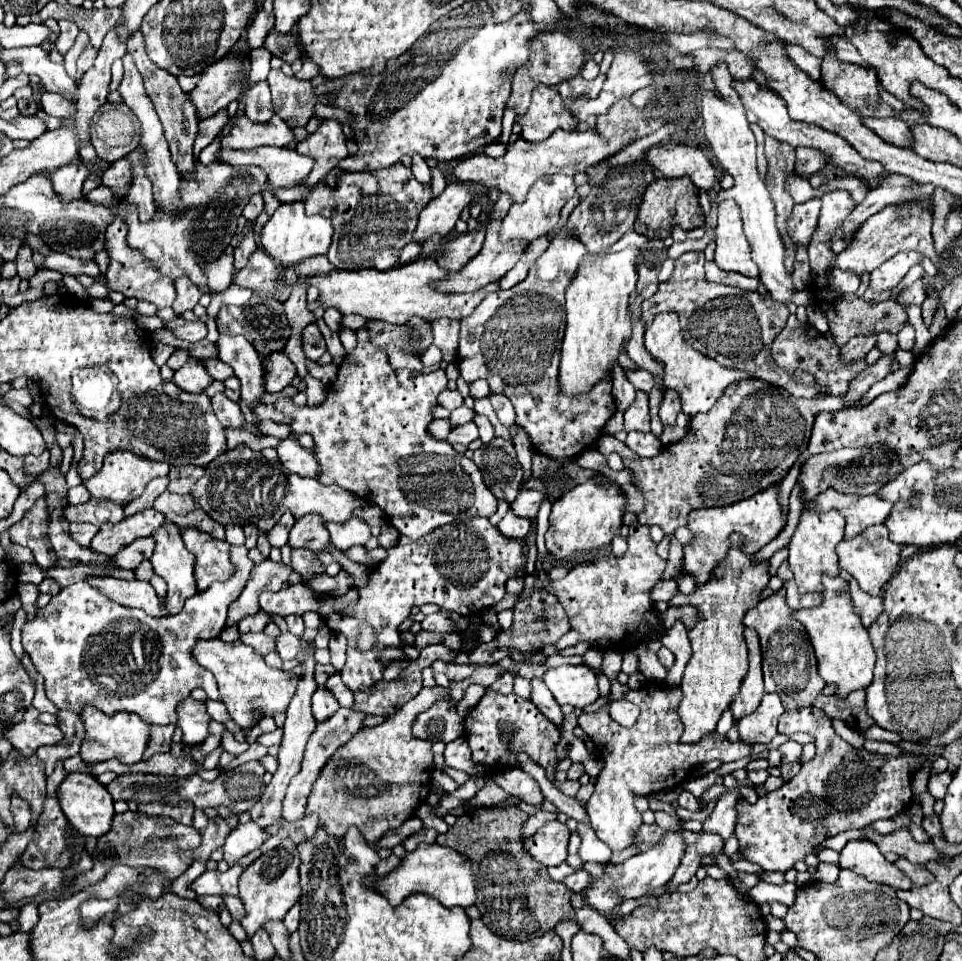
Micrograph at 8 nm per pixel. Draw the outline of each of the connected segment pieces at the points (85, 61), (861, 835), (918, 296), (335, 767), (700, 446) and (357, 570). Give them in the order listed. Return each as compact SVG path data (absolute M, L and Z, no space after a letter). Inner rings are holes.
M88 47L84 49L84 53L80 55L80 59L78 59L78 67L80 67L80 73L86 73L92 65L94 65L94 59L96 59L96 49L92 47L90 51L88 51Z
M844 831L844 833L840 833L840 835L827 838L822 842L822 846L824 849L842 851L844 845L846 845L850 839L868 839L868 835L866 835L864 831Z
M916 281L912 283L910 287L906 287L902 293L900 293L900 305L910 305L910 303L916 303L916 305L922 305L922 301L926 299L926 287L922 281Z
M496 663L476 669L472 677L460 683L452 683L450 689L442 689L438 685L422 687L420 693L414 699L410 699L404 707L400 707L400 711L396 711L386 723L376 727L364 727L346 745L342 745L338 753L334 753L332 759L326 763L326 769L322 769L308 797L308 809L320 815L320 821L326 827L328 835L340 839L350 825L356 825L366 837L366 841L374 845L386 831L400 827L408 817L412 817L412 813L426 801L432 789L430 777L434 771L430 751L432 743L420 741L412 735L412 723L416 715L420 715L434 701L438 701L442 693L458 699L464 695L464 689L470 683L490 687L500 677L502 671L504 669ZM334 775L366 775L366 777L354 779L354 783L350 781L350 787L336 789Z
M744 379L730 385L710 411L692 417L692 429L688 429L682 441L666 445L662 453L652 459L624 459L624 465L636 473L638 487L644 491L646 507L644 513L638 515L638 523L658 525L664 533L674 533L678 527L686 525L688 513L694 509L726 507L780 481L808 447L814 417L824 409L830 413L838 411L844 407L842 403L844 397L832 395L826 399L796 399L784 389L776 389L774 385L756 379Z
M332 543L328 545L328 549L326 549L338 563L340 563L340 567L342 569L346 569L350 575L352 575L352 579L354 579L354 585L356 587L364 587L366 585L366 581L368 581L368 567L366 565L360 565L360 563L354 563L352 559L348 559L348 557L344 557L344 553L340 553L340 549L336 549Z

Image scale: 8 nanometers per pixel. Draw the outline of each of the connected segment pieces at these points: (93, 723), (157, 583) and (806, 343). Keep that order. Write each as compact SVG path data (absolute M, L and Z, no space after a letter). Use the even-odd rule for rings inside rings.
M86 707L80 717L84 719L84 727L86 727L86 737L80 749L80 755L86 763L100 763L100 761L108 761L108 759L118 759L122 763L138 763L142 761L142 755L148 747L148 733L150 733L150 725L140 721L140 717L136 717L134 713L116 713L112 717L108 717L106 713Z
M154 575L154 577L152 577L152 579L150 580L151 585L154 587L159 599L160 599L160 603L161 603L161 607L162 607L162 616L168 616L168 610L166 609L165 606L165 596L167 593L167 585L165 583L165 581L158 575Z
M790 315L788 319L788 325L782 329L782 333L776 337L776 341L772 343L772 357L776 359L778 365L786 367L786 369L802 369L802 371L810 371L822 385L826 385L828 391L832 391L832 395L846 395L848 391L848 385L852 379L858 377L860 371L866 369L866 359L858 359L858 361L852 361L848 363L848 375L840 375L844 369L836 363L838 361L838 355L840 355L840 345L836 343L830 343L824 335L820 335L810 323L800 323L796 319L796 323L790 323L794 315Z

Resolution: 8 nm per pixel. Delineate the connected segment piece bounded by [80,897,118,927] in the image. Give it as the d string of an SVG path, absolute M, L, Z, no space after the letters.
M88 899L82 903L80 907L80 915L82 915L82 921L86 927L90 927L94 921L98 921L102 915L110 913L110 911L116 911L118 903L116 899Z

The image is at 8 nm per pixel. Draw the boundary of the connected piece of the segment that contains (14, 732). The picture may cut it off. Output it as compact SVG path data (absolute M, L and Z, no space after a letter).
M28 709L24 721L14 725L6 739L18 751L18 757L32 757L40 745L58 745L64 739L64 733L56 725L42 725L38 723L38 711Z

